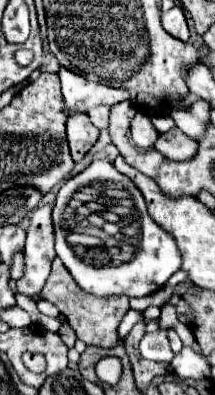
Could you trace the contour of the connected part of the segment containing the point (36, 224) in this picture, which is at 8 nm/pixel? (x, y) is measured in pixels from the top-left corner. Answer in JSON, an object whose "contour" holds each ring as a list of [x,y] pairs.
{"contour":[[[52,204],[38,206],[32,212],[26,236],[24,276],[16,282],[18,292],[30,296],[32,300],[38,300],[38,294],[50,274],[50,264],[56,256],[50,214],[52,214]]]}

